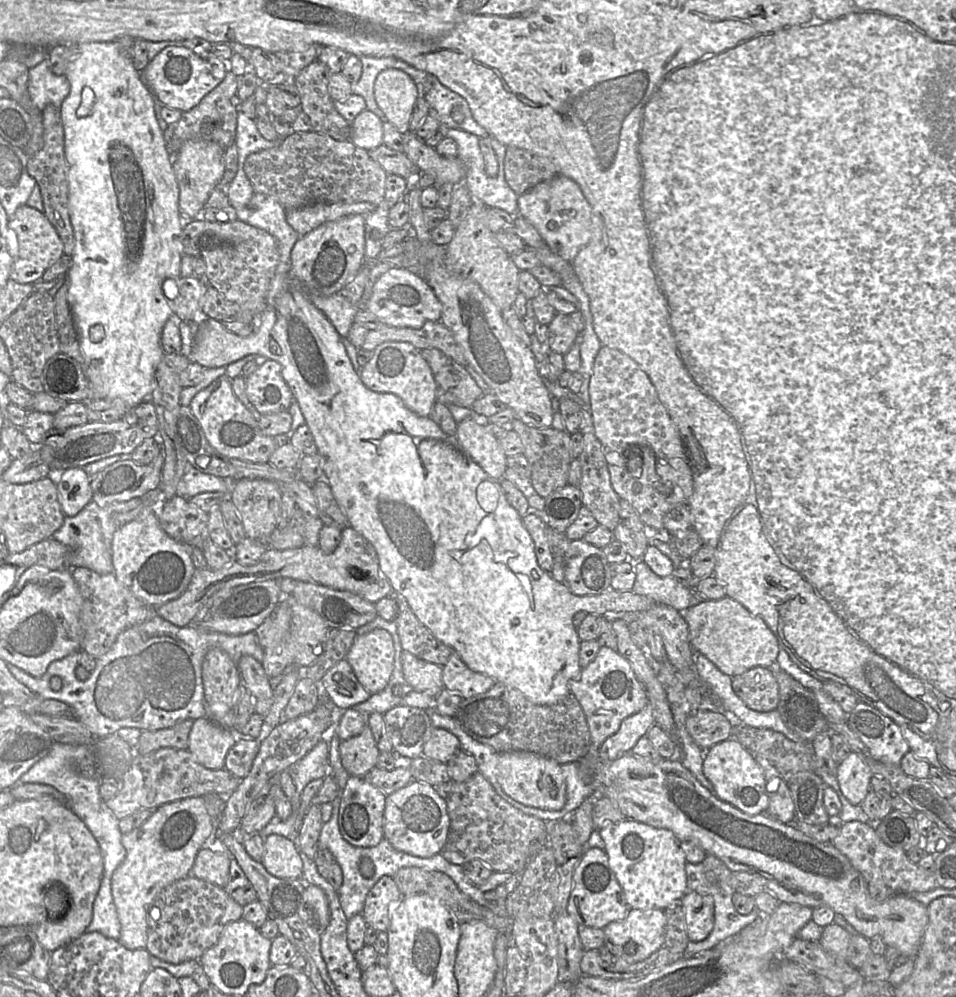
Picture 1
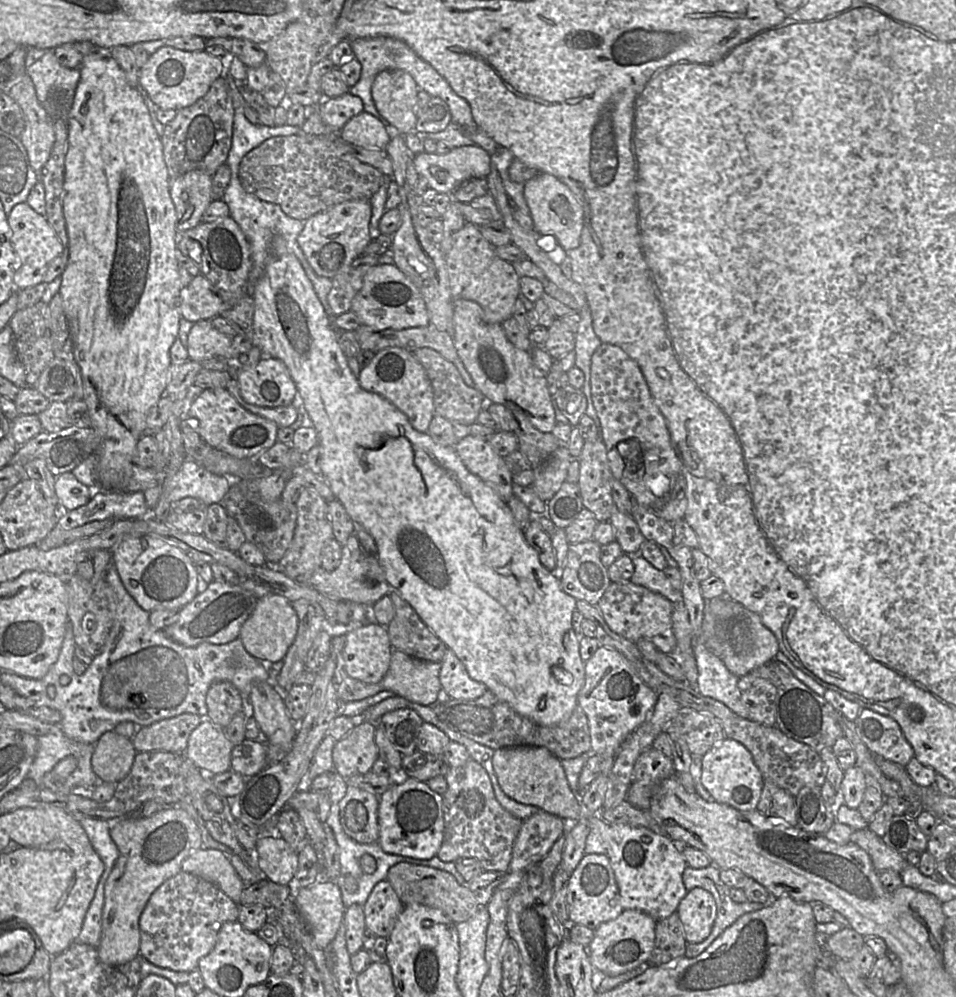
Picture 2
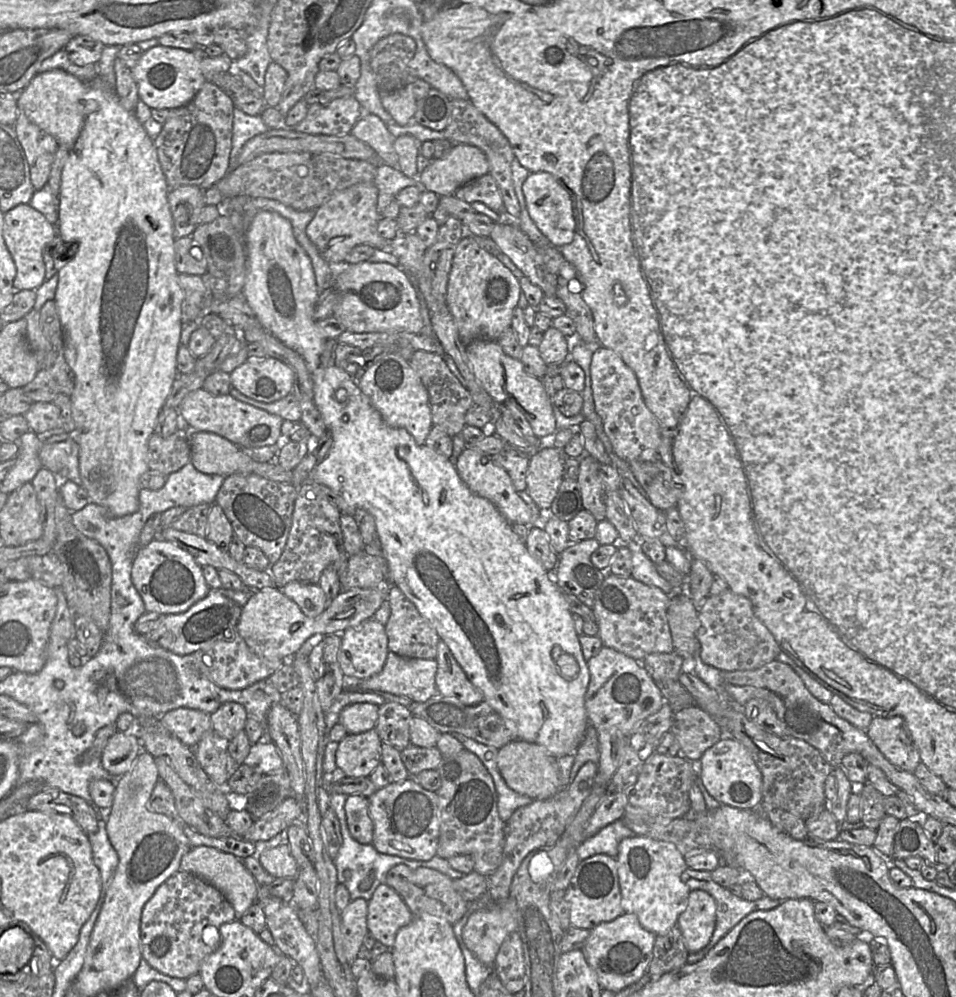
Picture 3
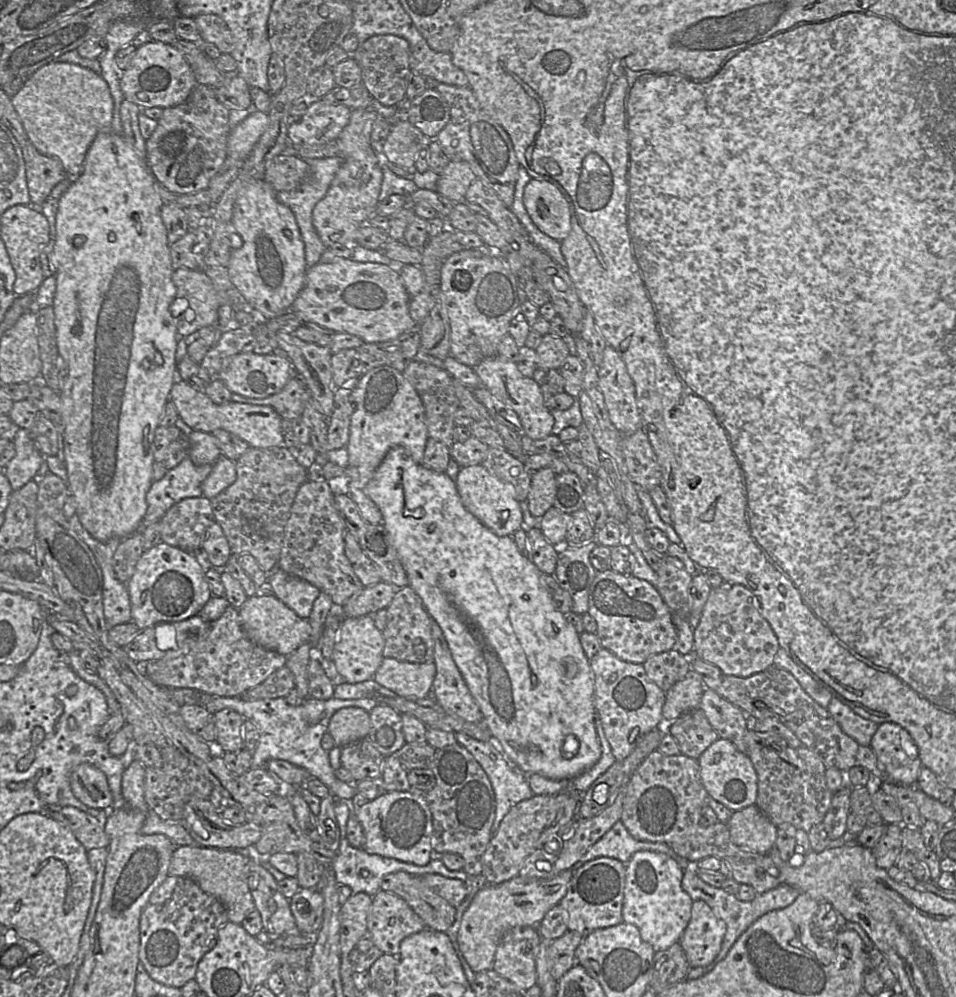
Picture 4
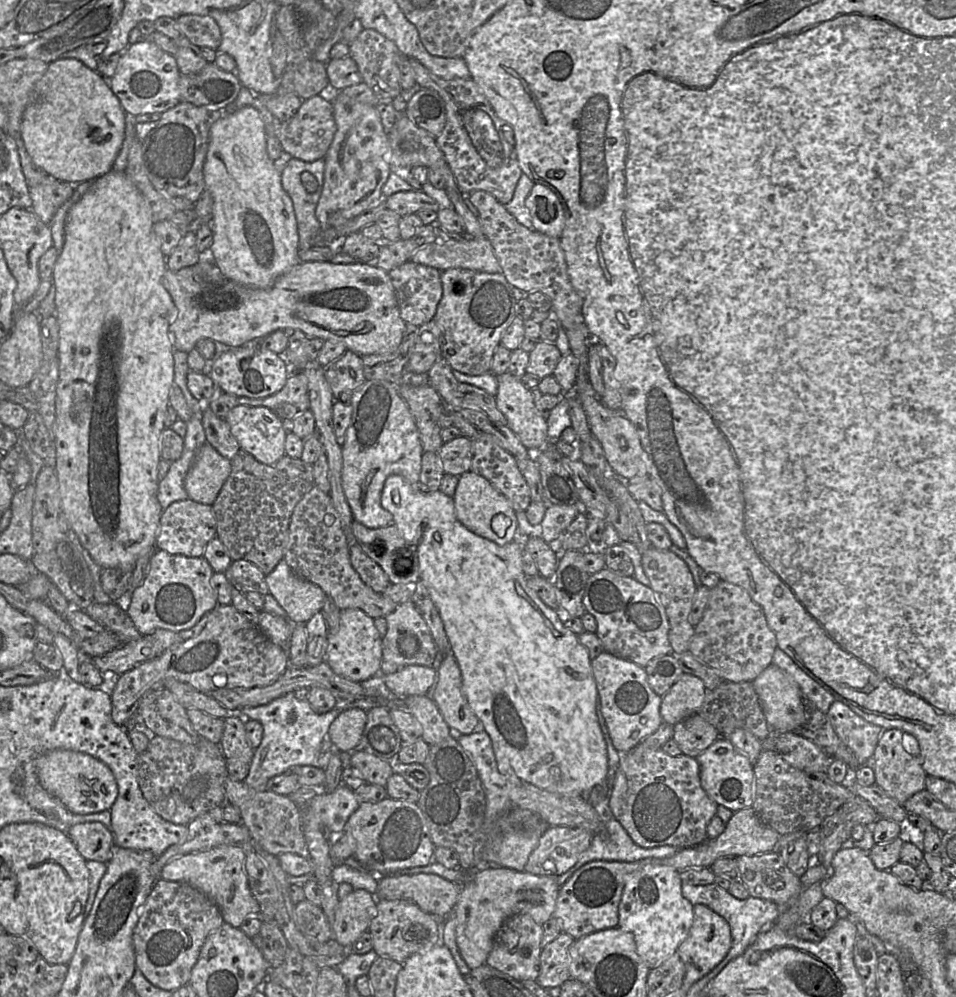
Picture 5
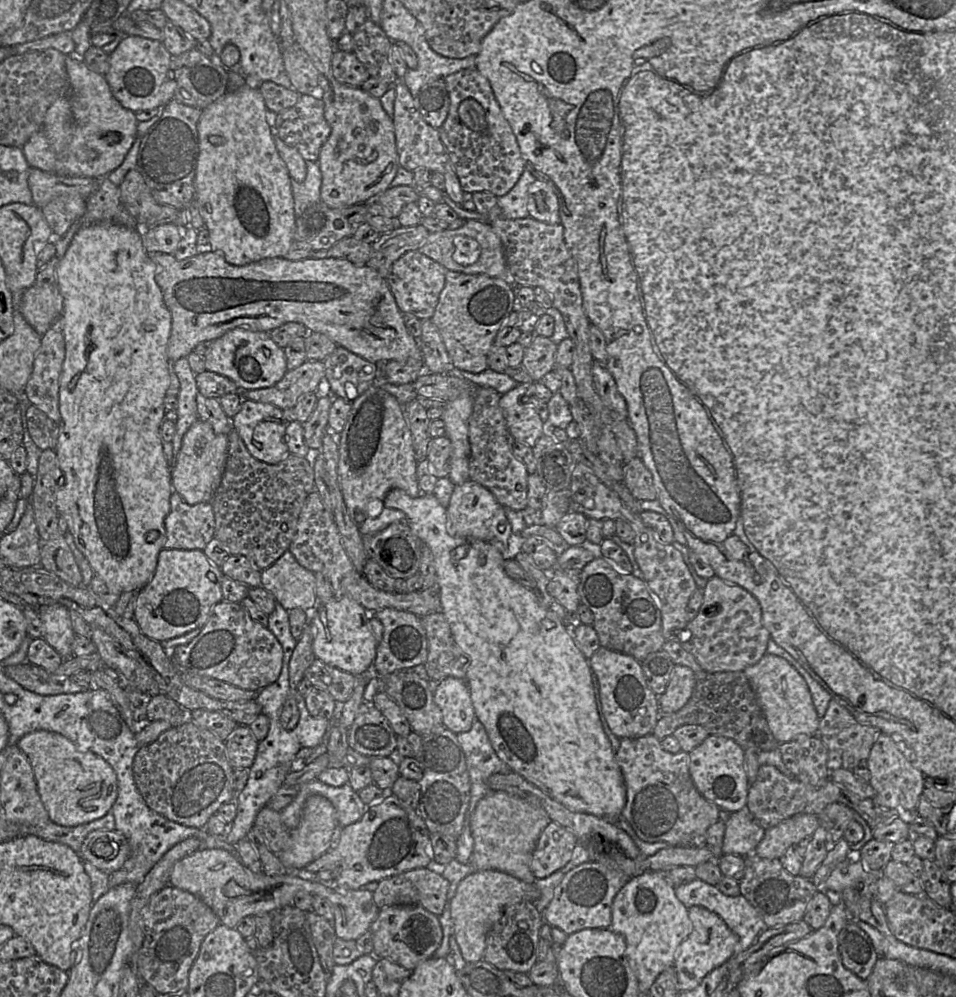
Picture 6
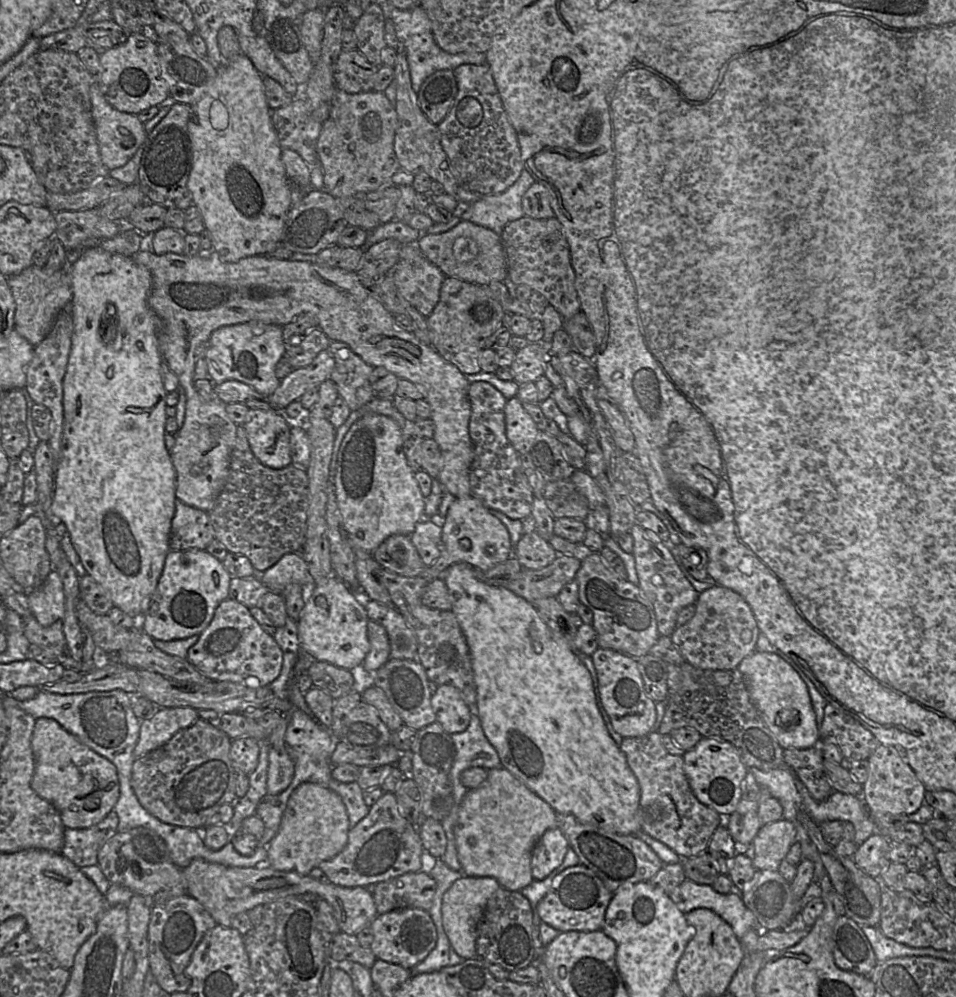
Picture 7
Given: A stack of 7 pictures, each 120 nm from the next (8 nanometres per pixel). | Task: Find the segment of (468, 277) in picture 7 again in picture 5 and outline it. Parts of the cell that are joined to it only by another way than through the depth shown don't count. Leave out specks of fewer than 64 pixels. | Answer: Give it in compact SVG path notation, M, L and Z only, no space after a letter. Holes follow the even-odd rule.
M486 237L435 242L418 249L411 262L439 271L463 268L486 273L499 273L501 266L490 241Z

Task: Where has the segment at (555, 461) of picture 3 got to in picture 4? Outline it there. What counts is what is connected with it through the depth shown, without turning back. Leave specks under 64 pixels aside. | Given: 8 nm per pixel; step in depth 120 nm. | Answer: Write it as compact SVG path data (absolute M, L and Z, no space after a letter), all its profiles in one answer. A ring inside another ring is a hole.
M550 468L531 472L531 486L527 497L530 513L542 517L553 506L556 474Z

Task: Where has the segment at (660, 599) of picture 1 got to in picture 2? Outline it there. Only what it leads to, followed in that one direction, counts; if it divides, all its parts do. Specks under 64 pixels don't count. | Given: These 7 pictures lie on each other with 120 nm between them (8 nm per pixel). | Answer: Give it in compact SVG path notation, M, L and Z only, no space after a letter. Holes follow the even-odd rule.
M643 556L634 558L632 562L634 563L634 572L630 579L632 583L661 594L672 603L683 600L682 591L674 588L663 570L655 568Z

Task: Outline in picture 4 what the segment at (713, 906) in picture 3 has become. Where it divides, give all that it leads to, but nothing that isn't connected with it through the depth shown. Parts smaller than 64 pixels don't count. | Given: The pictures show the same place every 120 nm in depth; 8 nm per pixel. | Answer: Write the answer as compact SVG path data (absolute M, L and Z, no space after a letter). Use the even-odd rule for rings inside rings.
M693 901L690 921L679 941L690 968L705 967L715 960L726 929L726 923L705 901Z

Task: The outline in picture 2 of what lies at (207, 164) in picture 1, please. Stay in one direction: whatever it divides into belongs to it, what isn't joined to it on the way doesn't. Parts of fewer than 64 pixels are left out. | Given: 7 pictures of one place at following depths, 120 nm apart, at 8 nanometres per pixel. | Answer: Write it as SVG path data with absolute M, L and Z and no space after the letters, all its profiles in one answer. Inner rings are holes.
M191 170L170 177L170 195L177 213L177 231L194 228L202 222L206 208L213 201L212 175Z

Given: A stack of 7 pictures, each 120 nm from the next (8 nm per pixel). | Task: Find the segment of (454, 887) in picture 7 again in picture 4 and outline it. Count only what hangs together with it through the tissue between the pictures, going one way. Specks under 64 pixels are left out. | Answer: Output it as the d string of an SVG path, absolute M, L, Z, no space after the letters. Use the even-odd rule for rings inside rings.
M571 869L550 879L522 878L519 875L500 884L487 884L473 897L462 915L458 930L459 949L475 973L493 969L496 949L503 935L516 926L537 926L545 914L566 895L573 876Z

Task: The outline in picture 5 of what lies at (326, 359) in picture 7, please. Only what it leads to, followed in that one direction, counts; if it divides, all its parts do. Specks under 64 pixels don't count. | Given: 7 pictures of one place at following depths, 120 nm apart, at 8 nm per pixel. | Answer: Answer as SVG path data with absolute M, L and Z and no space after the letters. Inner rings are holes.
M302 372L290 373L284 387L265 398L238 397L238 403L248 406L263 406L272 410L279 418L294 419L309 409L308 380Z

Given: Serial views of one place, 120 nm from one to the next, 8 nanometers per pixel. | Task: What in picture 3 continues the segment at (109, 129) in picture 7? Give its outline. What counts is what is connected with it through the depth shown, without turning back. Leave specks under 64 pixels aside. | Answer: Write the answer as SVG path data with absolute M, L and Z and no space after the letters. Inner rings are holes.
M60 69L38 73L16 96L18 109L40 129L53 136L58 146L72 149L85 122L86 102L92 99L92 87Z

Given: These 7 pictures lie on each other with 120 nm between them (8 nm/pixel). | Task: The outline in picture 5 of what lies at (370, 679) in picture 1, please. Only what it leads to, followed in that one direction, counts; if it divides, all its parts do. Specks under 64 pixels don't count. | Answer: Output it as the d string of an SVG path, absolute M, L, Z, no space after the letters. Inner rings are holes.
M360 609L341 610L338 630L328 634L325 662L337 675L359 683L381 673L382 637L374 619Z

